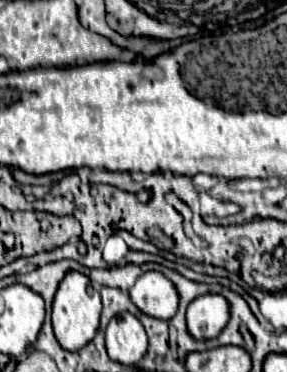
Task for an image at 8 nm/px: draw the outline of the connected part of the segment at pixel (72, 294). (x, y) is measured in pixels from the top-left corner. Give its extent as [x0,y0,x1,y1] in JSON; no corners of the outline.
[52,271,102,351]

